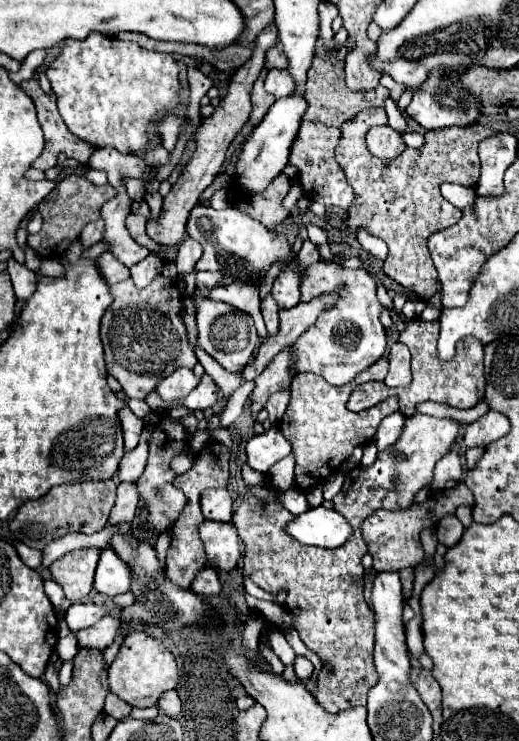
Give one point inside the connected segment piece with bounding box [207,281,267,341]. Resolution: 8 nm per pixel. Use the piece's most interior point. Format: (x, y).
(241, 294)

